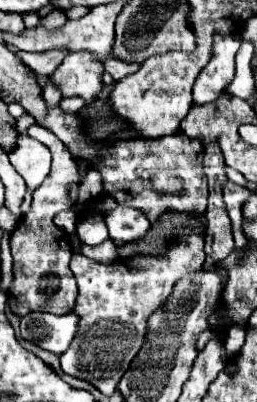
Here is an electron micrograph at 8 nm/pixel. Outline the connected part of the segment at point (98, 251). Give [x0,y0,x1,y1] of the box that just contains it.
[81,239,117,263]

